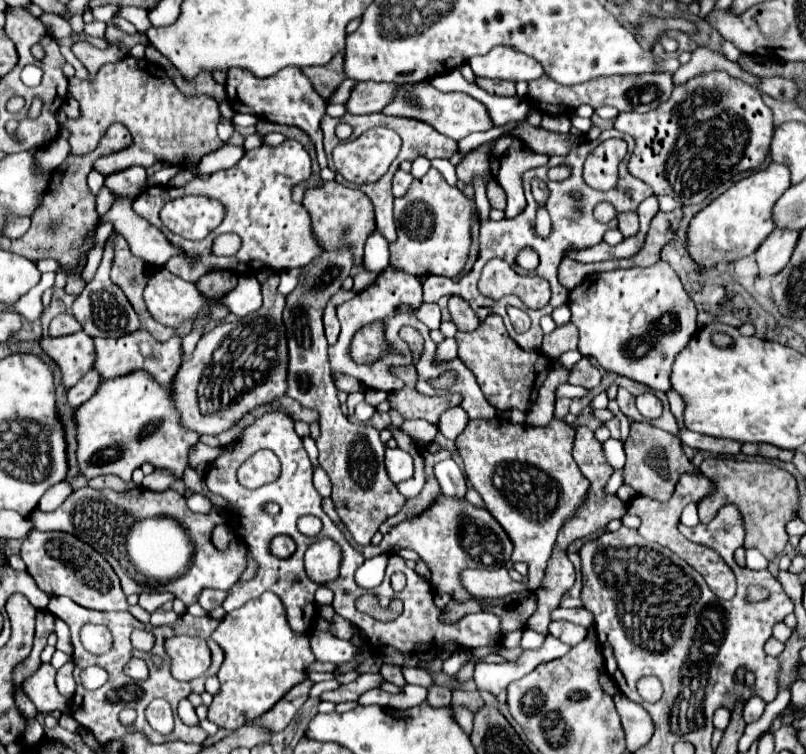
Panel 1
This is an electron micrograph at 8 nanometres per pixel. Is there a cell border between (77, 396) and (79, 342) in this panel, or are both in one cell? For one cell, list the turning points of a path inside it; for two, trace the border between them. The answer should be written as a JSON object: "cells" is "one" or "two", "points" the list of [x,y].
{"cells":"two","points":[[68,389],[77,384],[85,374],[89,373],[89,370],[93,369]]}

